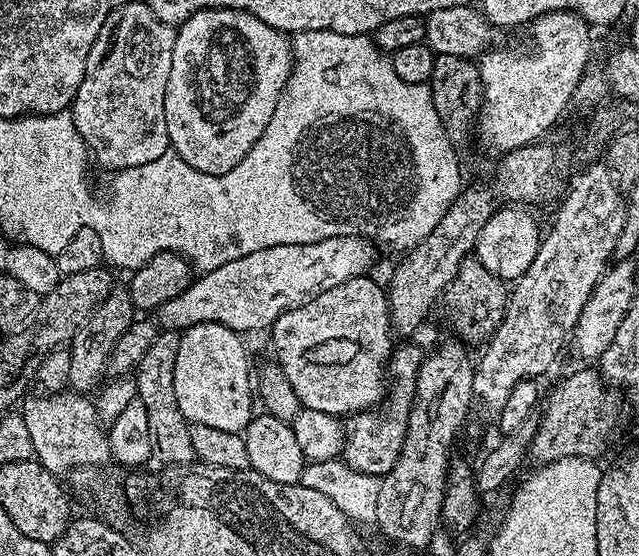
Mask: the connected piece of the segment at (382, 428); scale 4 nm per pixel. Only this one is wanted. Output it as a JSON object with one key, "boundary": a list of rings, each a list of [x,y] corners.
{"boundary":[[[403,343],[400,349],[398,346],[392,352],[390,361],[387,362],[385,373],[389,378],[389,384],[386,386],[385,396],[381,404],[373,409],[365,409],[362,413],[350,414],[349,420],[345,425],[343,452],[341,454],[342,460],[346,462],[349,468],[364,472],[366,475],[382,478],[383,474],[390,471],[393,467],[393,463],[397,463],[397,459],[401,455],[401,447],[405,443],[405,433],[409,427],[409,411],[413,407],[415,388],[417,387],[419,365],[425,356],[425,349],[422,349],[421,346],[407,344],[411,343]]]}

